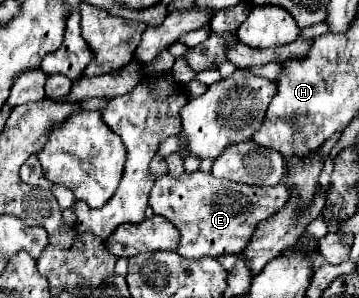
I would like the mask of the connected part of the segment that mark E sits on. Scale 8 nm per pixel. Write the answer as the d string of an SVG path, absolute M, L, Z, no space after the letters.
M193 172L193 174L181 174L181 178L169 178L167 174L159 176L155 180L155 186L151 190L149 196L149 206L153 208L155 214L167 218L177 230L179 230L179 246L177 246L177 254L181 254L183 258L219 258L223 254L241 254L241 250L249 244L253 230L257 228L259 222L267 220L269 216L273 216L275 212L279 212L289 200L287 188L285 186L245 186L245 184L237 184L231 180L219 180L213 178L211 172Z

